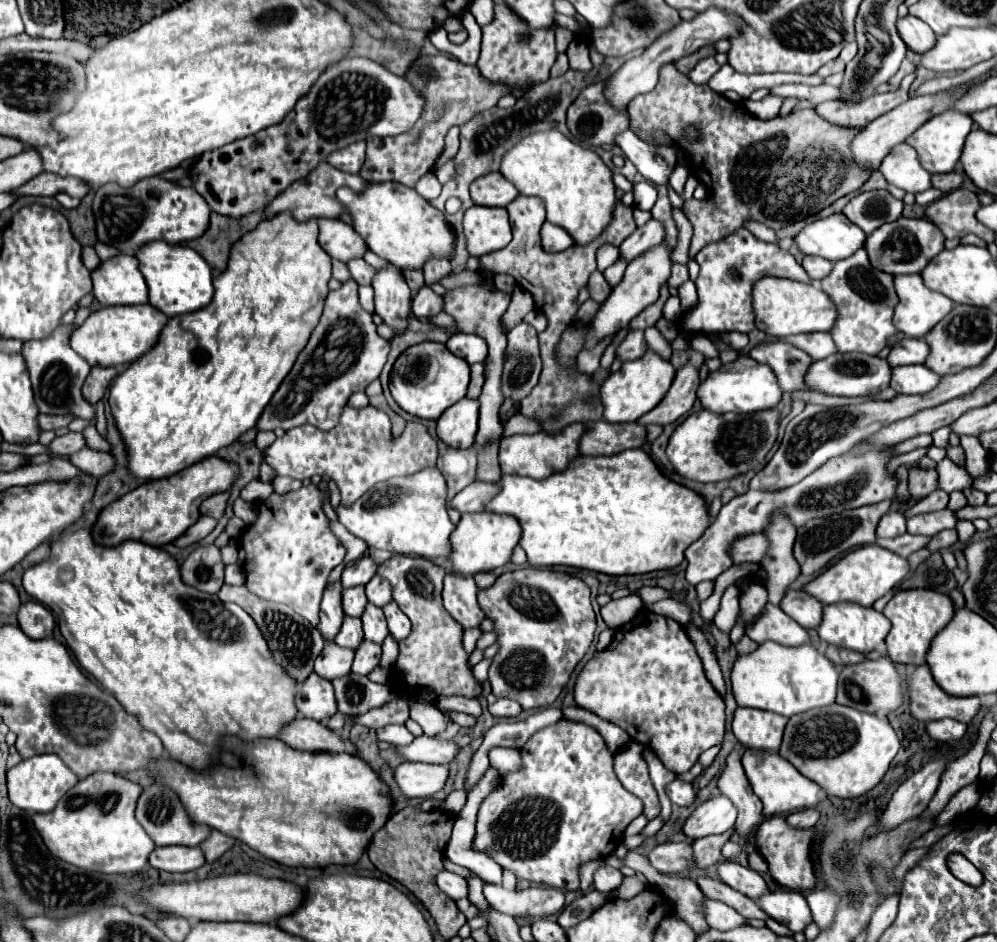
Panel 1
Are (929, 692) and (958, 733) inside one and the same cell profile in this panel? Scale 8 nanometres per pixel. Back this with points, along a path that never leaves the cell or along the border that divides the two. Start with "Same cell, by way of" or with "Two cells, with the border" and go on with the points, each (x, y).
Two cells, with the border (927, 724), (929, 722), (939, 721), (945, 718), (956, 719), (956, 721), (961, 721), (962, 723), (968, 724)

